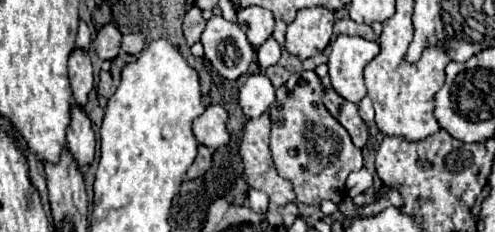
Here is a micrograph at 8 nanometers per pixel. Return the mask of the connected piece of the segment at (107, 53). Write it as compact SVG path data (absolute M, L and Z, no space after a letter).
M107 24L99 30L93 46L95 46L95 52L101 60L113 60L119 54L121 32L113 24Z

